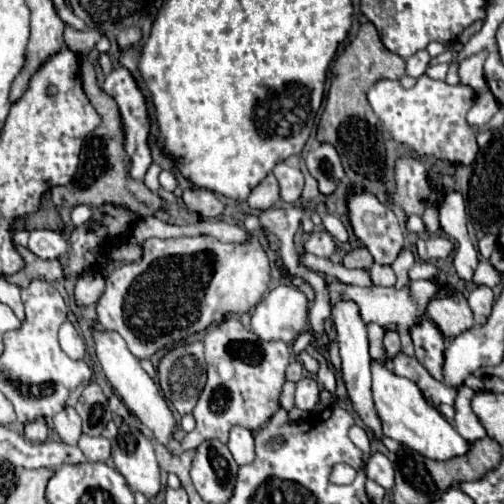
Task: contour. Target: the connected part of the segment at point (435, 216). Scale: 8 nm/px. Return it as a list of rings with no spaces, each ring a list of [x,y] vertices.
[[[429,205],[429,209],[425,209],[425,213],[423,213],[423,221],[425,221],[427,231],[431,231],[431,233],[437,233],[437,231],[441,229],[441,225],[439,225],[439,209],[437,209],[437,205]]]

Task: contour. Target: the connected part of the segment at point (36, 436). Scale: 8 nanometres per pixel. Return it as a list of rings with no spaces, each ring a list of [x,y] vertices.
[[[37,419],[37,421],[31,421],[29,425],[25,425],[23,435],[25,435],[25,439],[29,439],[33,443],[43,443],[49,437],[49,427],[43,419]]]

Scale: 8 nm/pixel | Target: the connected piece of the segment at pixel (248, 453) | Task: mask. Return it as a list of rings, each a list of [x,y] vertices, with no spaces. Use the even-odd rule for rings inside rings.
[[[233,427],[227,443],[233,459],[237,465],[249,465],[255,459],[255,447],[253,447],[253,433],[243,427]]]

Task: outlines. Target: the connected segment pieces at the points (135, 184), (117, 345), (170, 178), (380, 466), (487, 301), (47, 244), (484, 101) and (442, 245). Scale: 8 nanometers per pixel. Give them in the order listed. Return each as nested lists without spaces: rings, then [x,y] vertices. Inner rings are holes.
[[[83,61],[81,65],[81,81],[83,91],[95,111],[101,115],[101,125],[85,139],[85,145],[79,155],[79,169],[69,185],[53,187],[51,199],[57,207],[77,207],[77,205],[89,205],[89,207],[101,207],[105,203],[121,205],[139,217],[151,217],[159,209],[163,209],[163,199],[145,187],[143,181],[135,181],[129,175],[129,157],[125,155],[125,131],[121,125],[121,115],[117,109],[117,103],[99,89],[95,79],[95,69],[89,61]]]
[[[93,331],[93,337],[95,337],[95,345],[97,345],[97,359],[101,363],[103,373],[107,375],[109,383],[113,385],[115,393],[121,397],[125,407],[141,421],[141,425],[145,425],[151,431],[153,439],[167,445],[175,433],[177,423],[175,423],[171,409],[167,407],[167,401],[163,399],[163,395],[159,395],[159,387],[155,385],[155,381],[143,371],[143,367],[139,365],[139,359],[131,355],[131,351],[127,349],[127,345],[119,333]]]
[[[163,169],[159,173],[159,183],[167,189],[167,191],[173,191],[177,187],[177,179],[175,179],[175,173],[171,169]]]
[[[375,453],[369,457],[367,477],[373,479],[375,483],[379,483],[385,491],[393,489],[393,475],[395,475],[393,463],[383,453]]]
[[[479,285],[475,287],[471,293],[469,293],[469,307],[475,315],[475,323],[477,325],[485,325],[489,313],[491,313],[491,307],[493,307],[493,291],[485,285]]]
[[[49,229],[31,231],[29,249],[41,259],[59,259],[69,251],[63,235],[59,231],[49,231]]]
[[[487,91],[487,93],[479,95],[477,101],[473,103],[473,107],[469,109],[467,123],[469,125],[485,125],[497,111],[499,111],[499,103],[495,101],[493,93]]]
[[[425,237],[417,241],[417,253],[419,259],[431,261],[431,259],[445,259],[453,253],[455,245],[447,237]]]

